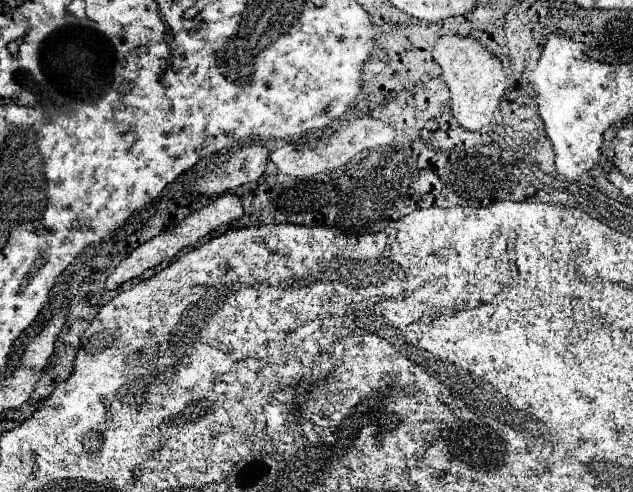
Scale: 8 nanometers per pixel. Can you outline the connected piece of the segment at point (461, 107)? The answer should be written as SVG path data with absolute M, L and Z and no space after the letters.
M452 37L452 61L450 65L440 65L442 75L450 87L450 107L452 115L458 121L458 125L466 131L482 131L494 117L494 111L498 109L502 101L502 85L506 85L506 75L502 69L502 63L490 55L480 45L480 57L468 53L472 47L478 47L478 41L472 41L470 37Z

